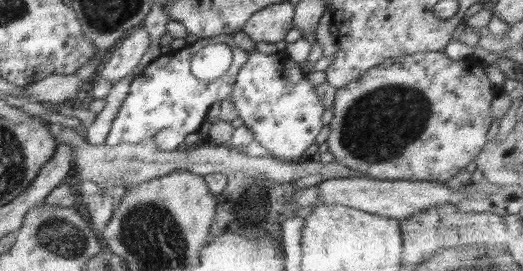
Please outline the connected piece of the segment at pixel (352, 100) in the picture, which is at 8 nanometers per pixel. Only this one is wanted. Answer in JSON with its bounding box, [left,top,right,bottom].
[326,51,495,181]

